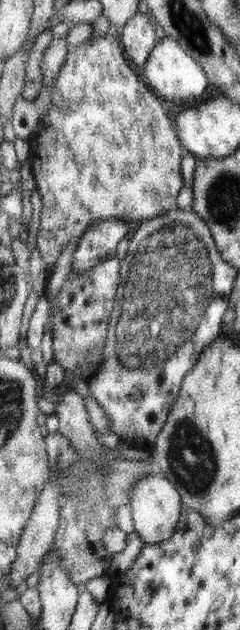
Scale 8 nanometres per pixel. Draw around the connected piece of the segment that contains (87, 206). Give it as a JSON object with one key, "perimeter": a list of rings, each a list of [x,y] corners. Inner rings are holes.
{"perimeter":[[[113,29],[103,37],[91,36],[81,43],[75,52],[72,52],[70,57],[65,61],[64,67],[57,75],[54,84],[53,97],[47,114],[44,119],[40,120],[34,132],[31,134],[30,140],[28,140],[29,144],[31,144],[30,168],[32,169],[37,186],[35,190],[41,196],[43,204],[41,216],[39,216],[40,225],[39,231],[36,234],[36,242],[37,246],[41,249],[44,262],[47,264],[47,277],[53,274],[55,262],[59,260],[61,250],[67,246],[67,242],[75,237],[79,240],[86,233],[89,226],[91,226],[91,223],[101,219],[119,219],[126,223],[129,220],[141,220],[141,222],[153,220],[155,217],[165,215],[176,209],[179,190],[185,186],[183,176],[181,176],[181,158],[183,158],[181,156],[181,145],[184,145],[182,144],[182,140],[179,139],[175,120],[169,116],[169,112],[163,106],[163,100],[150,88],[142,73],[134,66],[131,67],[130,59],[126,57],[117,30]]]}

